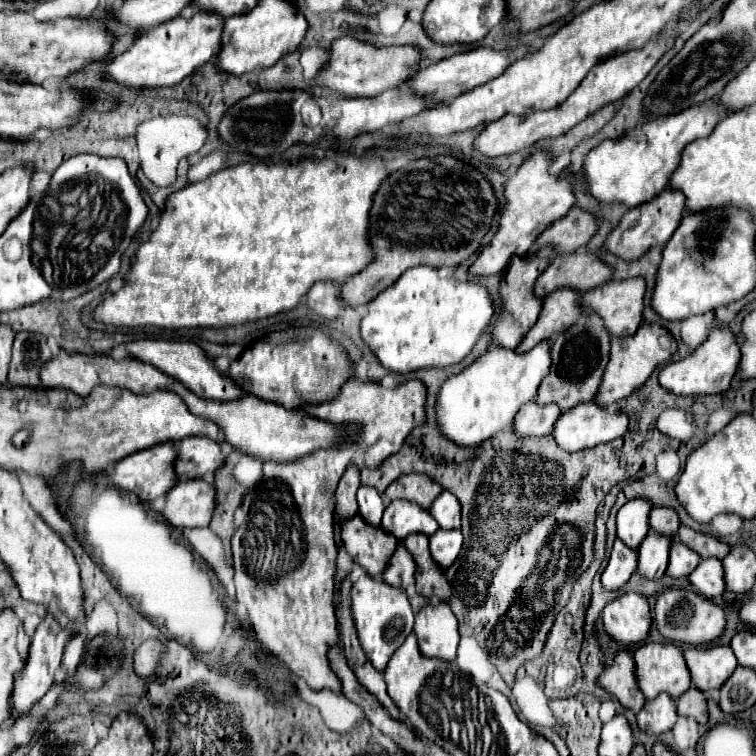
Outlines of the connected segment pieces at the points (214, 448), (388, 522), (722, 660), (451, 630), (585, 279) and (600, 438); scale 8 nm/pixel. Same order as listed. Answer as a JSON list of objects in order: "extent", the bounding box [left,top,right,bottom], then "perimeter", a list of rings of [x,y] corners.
[{"extent":[174,437,224,479],"perimeter":[[[186,437],[174,443],[174,447],[176,447],[176,473],[180,477],[212,479],[214,471],[224,461],[220,445],[208,439]]]},{"extent":[382,501,438,541],"perimeter":[[[392,501],[384,511],[382,529],[402,541],[412,533],[422,533],[430,537],[438,529],[438,523],[428,515],[426,509],[416,507],[414,503]]]},{"extent":[684,647,738,691],"perimeter":[[[688,647],[684,659],[692,677],[692,685],[698,691],[714,691],[724,685],[724,679],[738,667],[730,647]]]},{"extent":[414,603,458,661],"perimeter":[[[448,603],[426,605],[414,621],[418,651],[430,659],[452,661],[458,647],[458,621]]]},{"extent":[534,251,612,299],"perimeter":[[[576,251],[572,255],[556,255],[544,273],[536,279],[534,295],[544,299],[556,289],[574,289],[586,293],[598,285],[604,285],[612,275],[612,269],[596,255]]]},{"extent":[552,403,628,453],"perimeter":[[[580,403],[580,407],[572,407],[572,411],[566,411],[560,415],[560,419],[554,423],[552,437],[556,445],[568,453],[572,451],[582,451],[586,447],[596,447],[600,443],[614,441],[622,437],[628,431],[628,417],[618,409],[618,407],[596,407],[596,403]]]}]

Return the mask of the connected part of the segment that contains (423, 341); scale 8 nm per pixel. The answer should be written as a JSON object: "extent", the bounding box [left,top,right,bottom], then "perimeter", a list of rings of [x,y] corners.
{"extent":[360,267,494,373],"perimeter":[[[416,267],[402,273],[392,287],[388,287],[376,299],[372,299],[372,303],[368,303],[368,313],[360,323],[360,335],[384,369],[392,373],[410,373],[424,367],[446,367],[460,363],[472,351],[478,337],[486,331],[492,315],[494,307],[482,285],[472,281],[462,283],[450,275],[440,279],[438,269]]]}

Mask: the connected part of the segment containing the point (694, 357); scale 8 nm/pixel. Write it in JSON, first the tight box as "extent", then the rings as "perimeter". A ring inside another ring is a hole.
{"extent":[658,327,740,397],"perimeter":[[[714,327],[710,329],[710,337],[686,359],[666,365],[658,375],[658,383],[662,389],[674,395],[684,395],[684,397],[686,395],[718,395],[730,387],[730,381],[738,369],[738,357],[740,357],[738,335],[726,333],[720,327]]]}

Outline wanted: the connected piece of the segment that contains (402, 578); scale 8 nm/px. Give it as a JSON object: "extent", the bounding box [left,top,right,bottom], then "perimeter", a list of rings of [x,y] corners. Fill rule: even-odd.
{"extent":[382,545,416,589],"perimeter":[[[398,545],[392,563],[388,563],[388,567],[382,571],[382,579],[392,587],[406,589],[414,579],[414,571],[416,563],[412,563],[412,559],[408,559],[408,551],[404,551],[404,547]]]}

